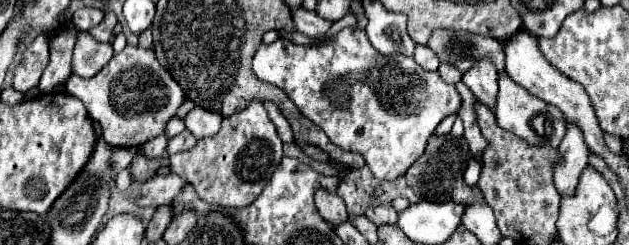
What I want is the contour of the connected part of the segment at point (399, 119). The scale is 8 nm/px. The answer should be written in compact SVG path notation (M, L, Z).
M345 27L345 29L341 29L335 37L331 37L327 43L315 45L315 47L303 47L303 45L297 45L297 43L293 43L293 41L289 41L289 39L277 39L277 41L271 43L271 45L265 45L265 43L263 43L263 45L257 49L257 53L255 53L253 71L255 71L255 75L257 75L261 81L267 81L267 83L271 83L271 85L275 85L275 87L279 87L279 89L283 89L283 91L287 93L287 97L297 105L297 109L299 109L301 113L305 113L305 117L311 119L317 127L321 127L321 129L327 133L327 137L329 137L335 145L339 145L343 151L347 149L347 151L353 151L353 153L363 155L363 159L365 159L367 165L371 167L373 175L375 175L377 179L387 179L387 181L393 181L393 179L397 179L397 177L401 177L401 175L407 173L407 169L423 155L425 145L427 145L427 139L433 135L435 127L437 127L447 115L457 115L459 109L461 109L461 103L463 103L463 99L461 99L459 91L455 89L455 85L443 83L443 79L439 77L437 71L425 71L425 69L421 69L421 67L415 63L413 57L385 57L385 55L377 53L377 49L373 49L371 41L367 39L365 29L359 29L359 27Z

